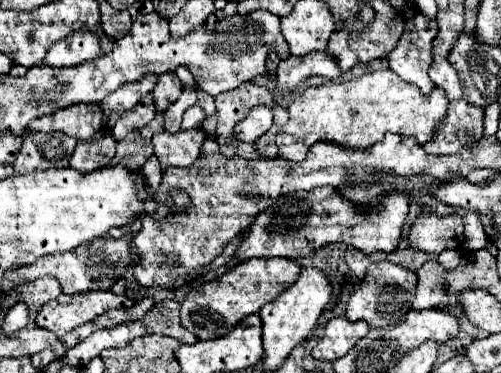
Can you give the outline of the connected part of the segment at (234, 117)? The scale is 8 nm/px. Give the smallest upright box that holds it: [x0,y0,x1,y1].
[216,82,289,154]

